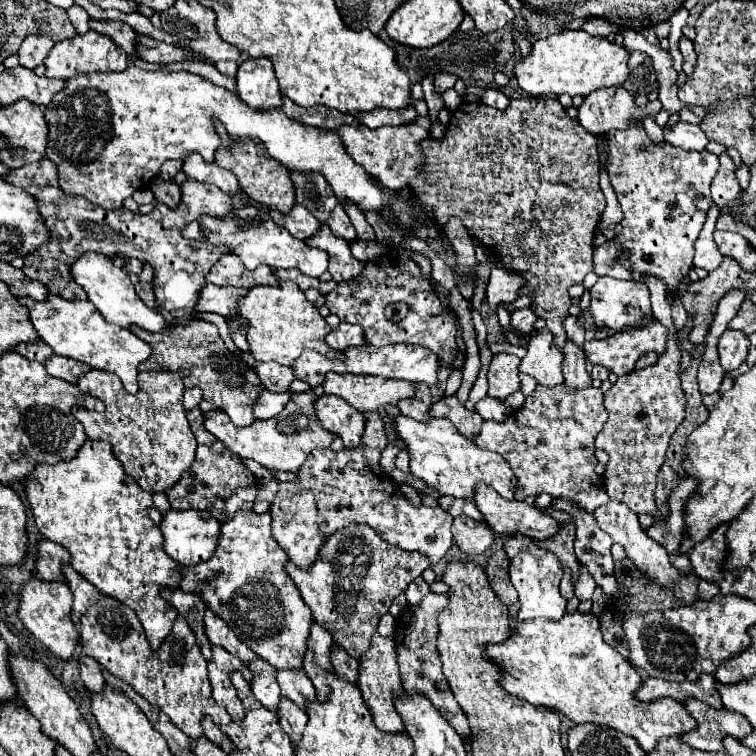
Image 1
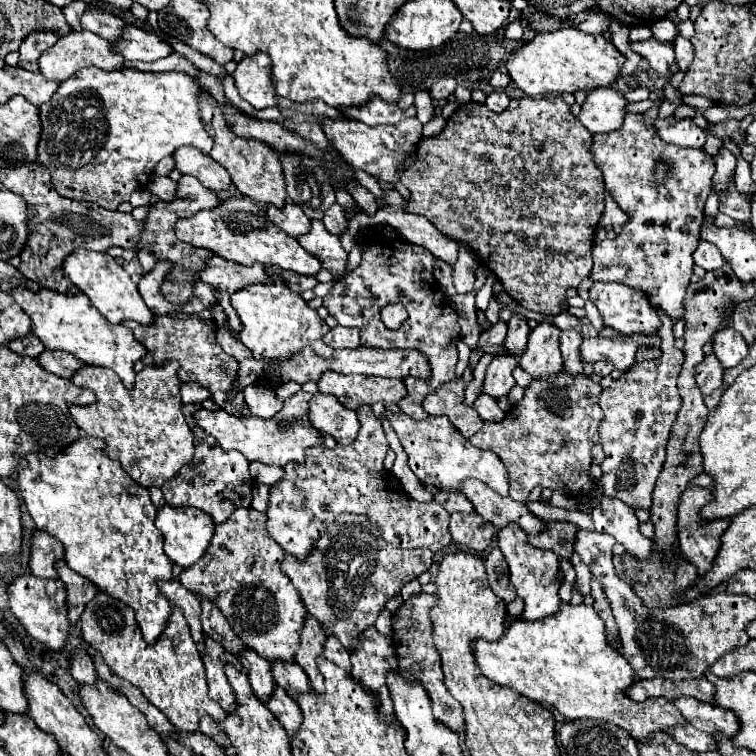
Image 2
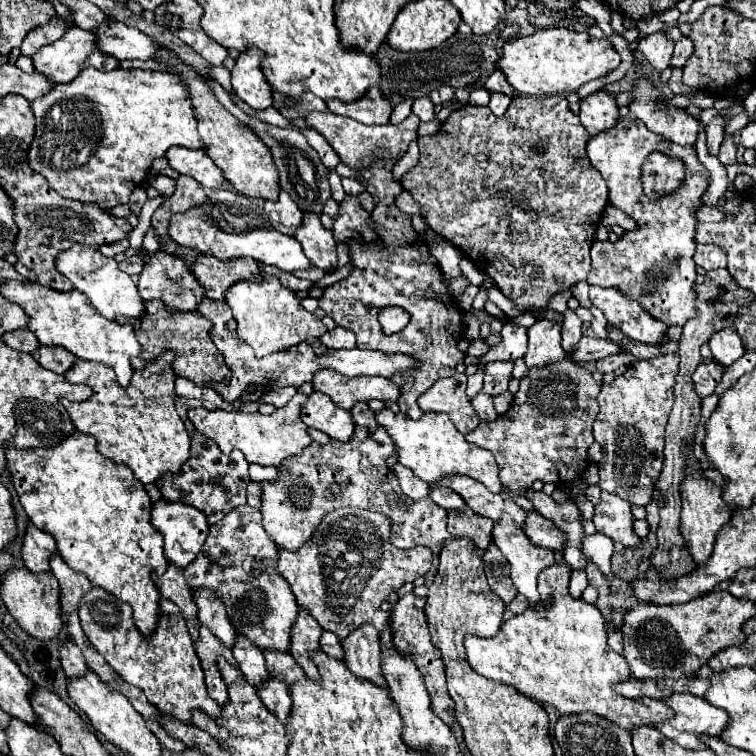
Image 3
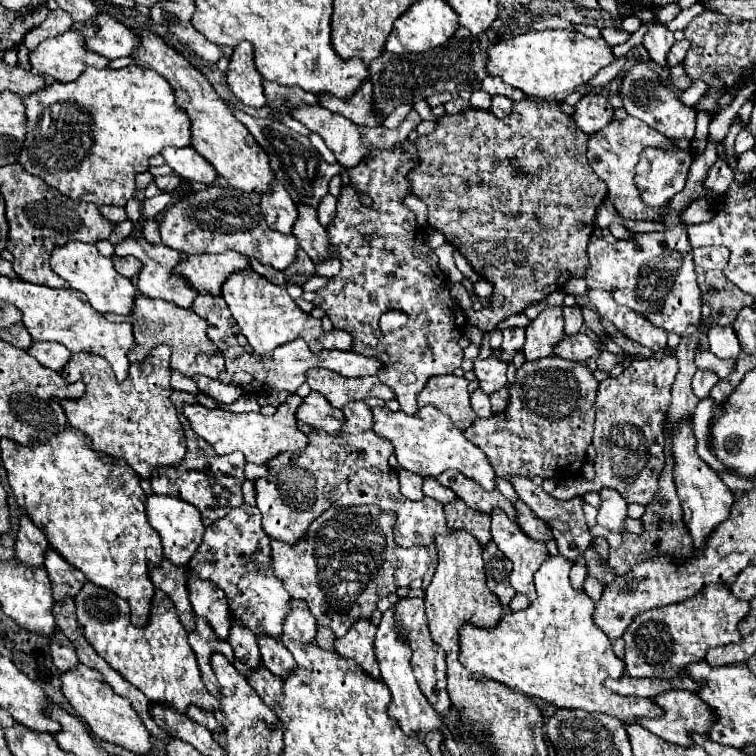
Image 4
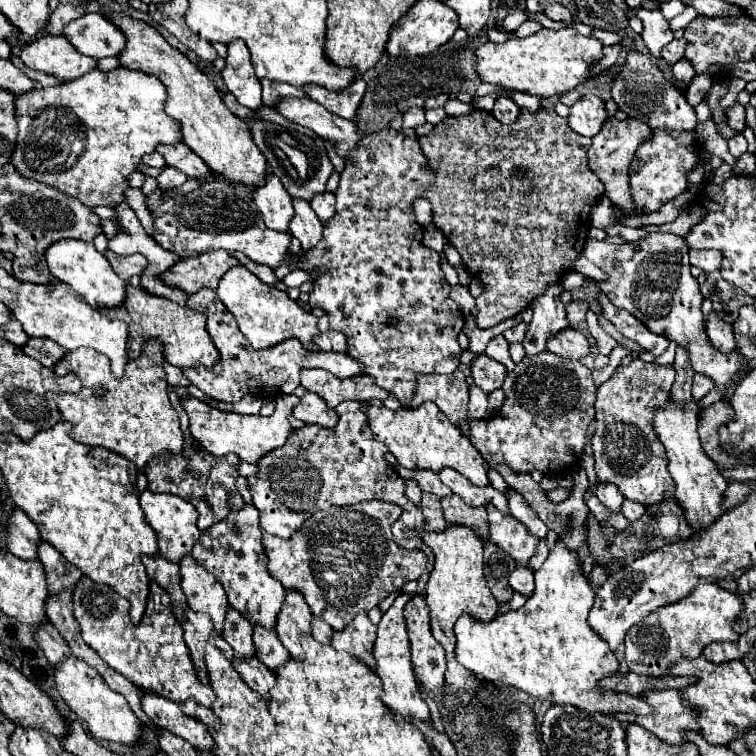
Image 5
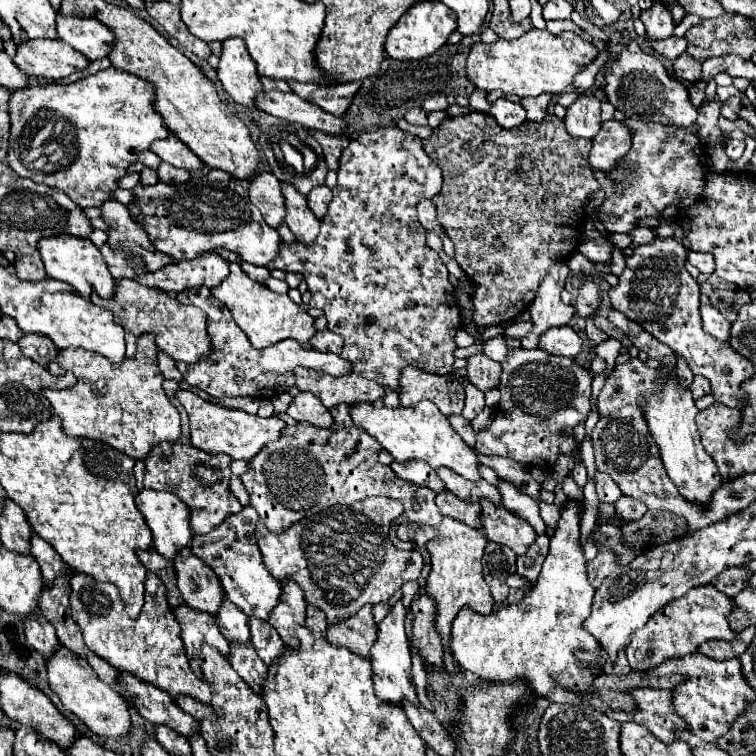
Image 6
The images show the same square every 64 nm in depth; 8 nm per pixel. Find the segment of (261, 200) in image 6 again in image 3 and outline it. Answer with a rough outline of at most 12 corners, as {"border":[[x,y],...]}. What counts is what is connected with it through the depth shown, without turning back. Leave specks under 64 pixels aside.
{"border":[[284,190],[264,204],[270,224],[288,236],[302,226],[304,212]]}

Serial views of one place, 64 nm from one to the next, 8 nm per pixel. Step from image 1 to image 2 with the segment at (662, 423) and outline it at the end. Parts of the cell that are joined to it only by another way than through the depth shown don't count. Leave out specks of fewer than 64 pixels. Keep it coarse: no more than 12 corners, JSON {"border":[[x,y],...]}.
{"border":[[662,310],[662,356],[600,394],[602,494],[650,510],[682,350]]}

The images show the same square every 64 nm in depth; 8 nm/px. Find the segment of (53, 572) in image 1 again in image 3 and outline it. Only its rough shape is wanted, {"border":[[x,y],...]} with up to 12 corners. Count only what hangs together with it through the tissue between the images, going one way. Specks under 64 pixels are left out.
{"border":[[28,524],[22,546],[26,568],[50,572],[54,538]]}

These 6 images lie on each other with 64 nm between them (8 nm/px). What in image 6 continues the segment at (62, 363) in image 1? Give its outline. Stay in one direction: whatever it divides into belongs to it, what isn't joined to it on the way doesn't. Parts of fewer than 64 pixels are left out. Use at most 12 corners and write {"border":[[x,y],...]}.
{"border":[[26,334],[18,346],[44,368],[60,354],[50,338]]}

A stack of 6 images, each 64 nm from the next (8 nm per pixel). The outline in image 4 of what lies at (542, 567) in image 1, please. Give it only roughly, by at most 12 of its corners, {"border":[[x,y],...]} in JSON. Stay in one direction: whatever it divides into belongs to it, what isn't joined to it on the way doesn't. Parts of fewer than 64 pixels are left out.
{"border":[[502,510],[492,512],[492,540],[514,568],[510,584],[534,594],[534,572],[550,556]]}

